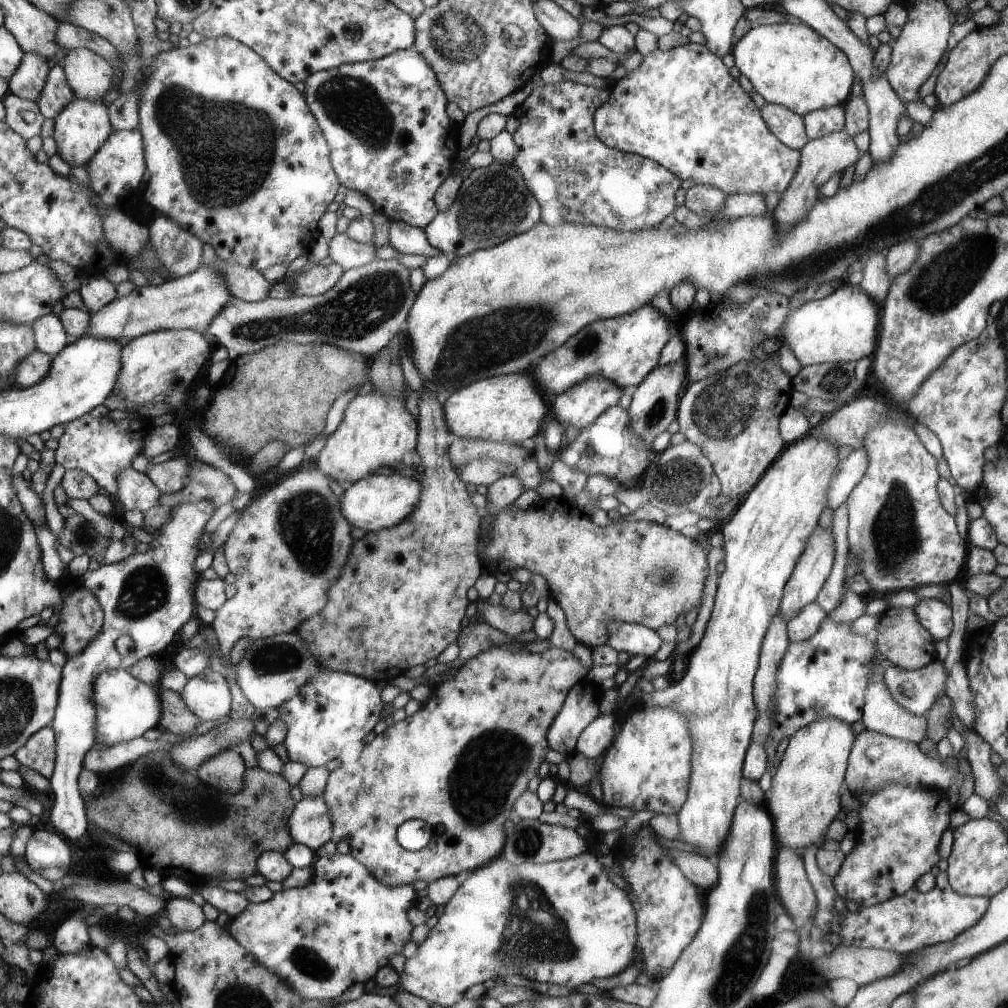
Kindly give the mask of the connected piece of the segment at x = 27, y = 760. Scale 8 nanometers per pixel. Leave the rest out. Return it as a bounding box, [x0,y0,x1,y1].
[15,726,57,780]

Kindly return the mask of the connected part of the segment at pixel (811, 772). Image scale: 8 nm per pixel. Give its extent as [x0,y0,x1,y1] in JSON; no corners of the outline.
[768,717,856,857]

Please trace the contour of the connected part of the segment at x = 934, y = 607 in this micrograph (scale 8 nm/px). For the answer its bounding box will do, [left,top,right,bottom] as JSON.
[913,598,953,640]

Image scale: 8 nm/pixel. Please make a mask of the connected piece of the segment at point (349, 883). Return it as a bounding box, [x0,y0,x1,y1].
[228,853,419,1001]

